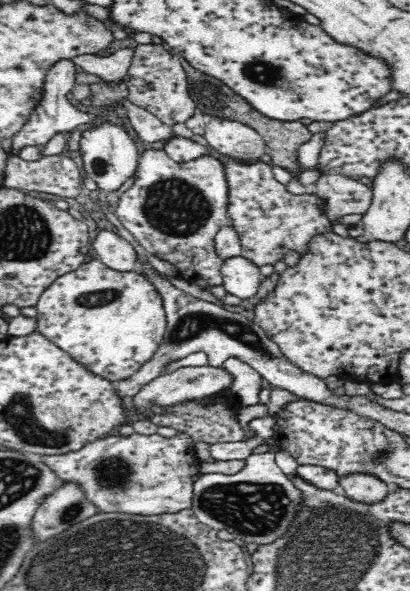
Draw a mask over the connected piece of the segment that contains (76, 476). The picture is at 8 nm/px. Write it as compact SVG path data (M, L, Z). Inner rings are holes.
M178 432L176 437L166 438L157 433L145 436L139 433L100 438L84 444L75 452L62 455L45 455L43 461L64 482L79 483L85 495L101 512L122 512L134 515L160 515L192 508L194 483L198 480L199 460L194 455L194 443L188 434Z

